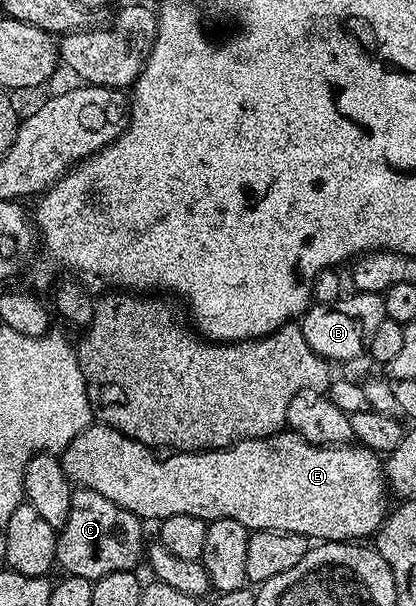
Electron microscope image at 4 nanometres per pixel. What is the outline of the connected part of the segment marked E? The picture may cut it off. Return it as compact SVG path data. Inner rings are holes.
M94 421L86 430L79 432L71 444L62 450L59 457L61 467L65 475L69 477L70 483L74 487L91 492L99 492L99 496L107 496L111 504L119 504L127 512L131 512L136 518L148 520L160 520L170 518L171 516L195 516L202 518L207 524L226 518L227 520L239 520L249 531L255 530L282 530L288 534L301 534L304 538L310 540L320 540L321 542L353 542L354 540L365 540L368 536L376 535L381 523L387 517L387 505L385 506L385 494L387 495L387 479L383 469L382 459L374 450L368 450L365 446L353 444L338 444L335 446L316 446L307 440L303 440L299 435L292 432L278 432L267 436L266 438L252 438L236 442L234 446L227 447L226 450L199 450L196 452L173 452L168 456L170 458L156 458L154 451L145 446L142 442L131 440L123 432L105 425L103 422Z

